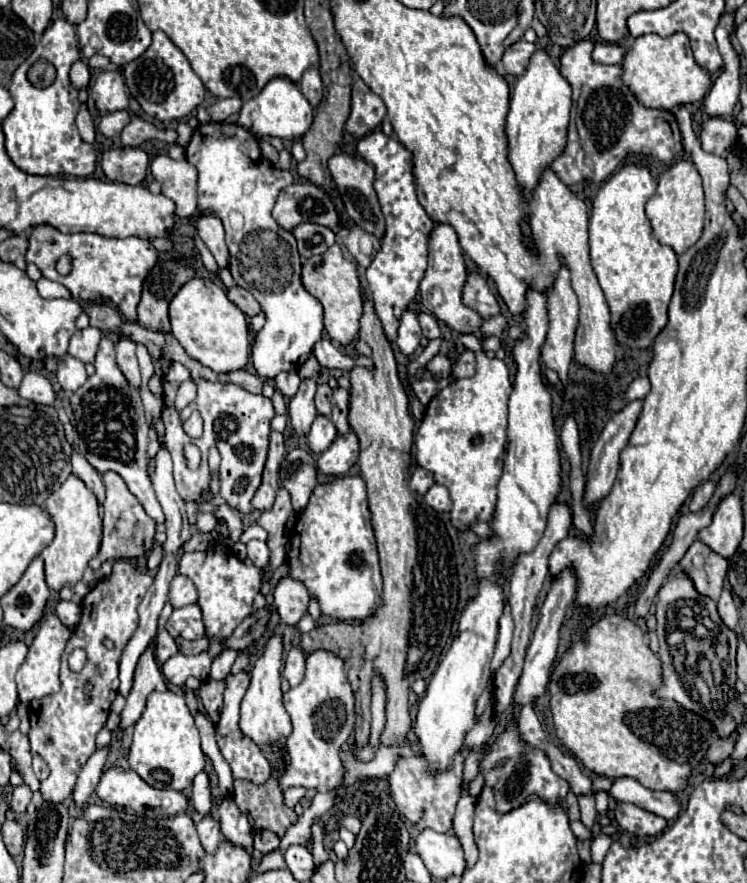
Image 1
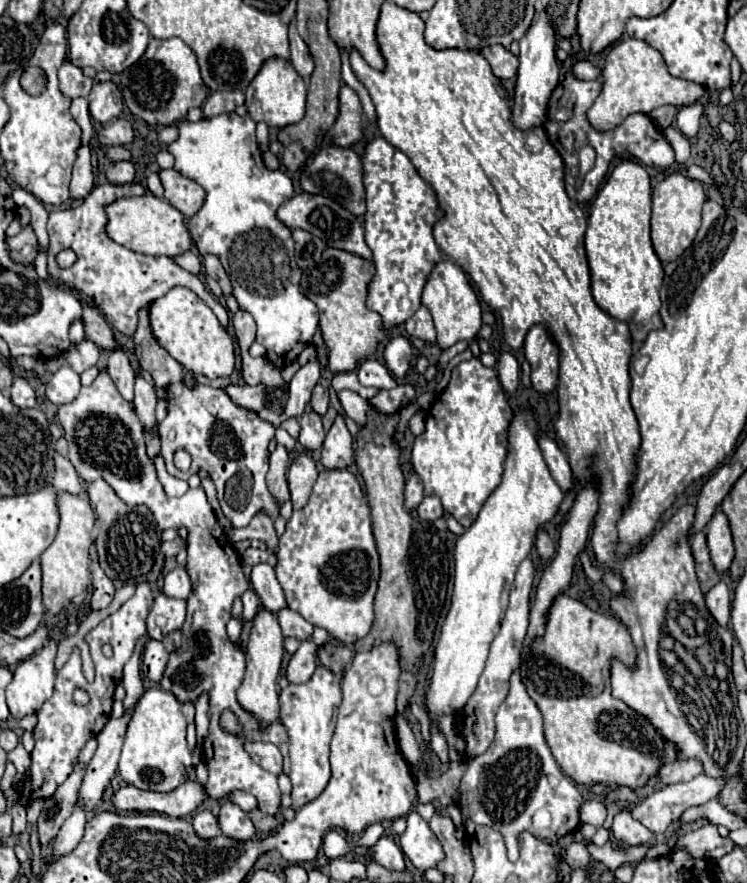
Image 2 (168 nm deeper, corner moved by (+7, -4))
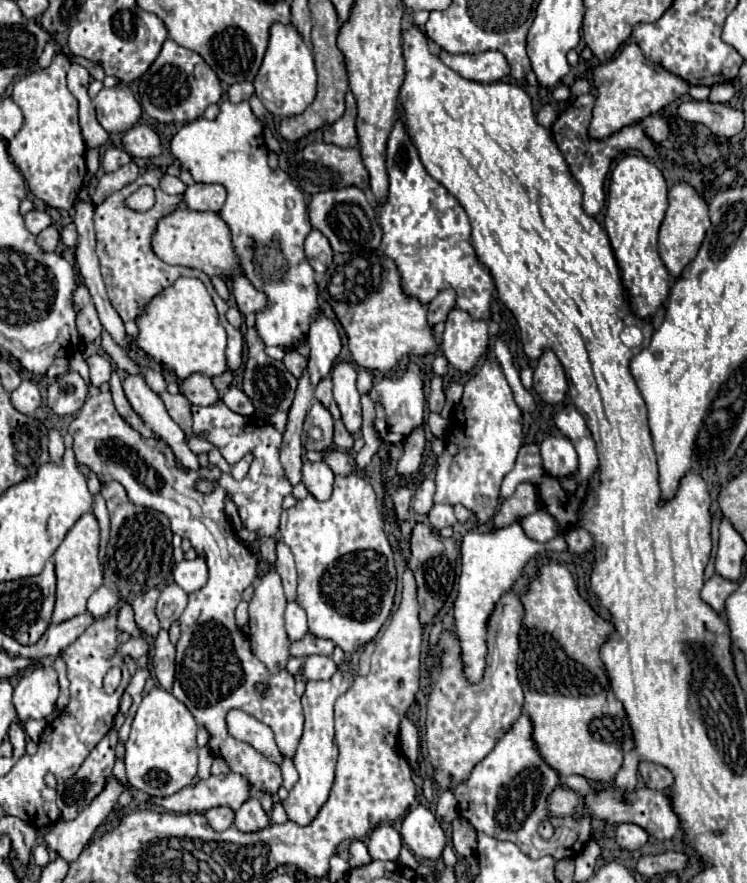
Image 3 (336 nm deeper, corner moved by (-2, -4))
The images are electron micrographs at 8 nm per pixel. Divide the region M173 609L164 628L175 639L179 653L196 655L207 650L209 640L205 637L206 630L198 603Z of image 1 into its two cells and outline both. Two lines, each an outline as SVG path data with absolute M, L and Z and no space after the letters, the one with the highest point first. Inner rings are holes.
M198 603L173 609L164 626L171 638L182 637L186 640L197 640L197 638L205 637L206 630Z
M176 637L175 641L179 653L182 653L182 655L200 654L200 652L207 650L207 647L209 647L209 640L207 637L197 638L197 640L186 640L182 637Z

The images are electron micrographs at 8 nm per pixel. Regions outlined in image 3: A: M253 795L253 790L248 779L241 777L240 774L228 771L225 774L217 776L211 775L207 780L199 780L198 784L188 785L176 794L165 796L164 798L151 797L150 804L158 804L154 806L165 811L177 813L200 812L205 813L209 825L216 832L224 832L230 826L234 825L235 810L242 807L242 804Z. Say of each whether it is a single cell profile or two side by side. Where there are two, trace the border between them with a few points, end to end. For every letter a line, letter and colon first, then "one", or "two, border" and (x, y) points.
A: two, border (234, 811), (228, 805), (217, 805), (204, 812)

